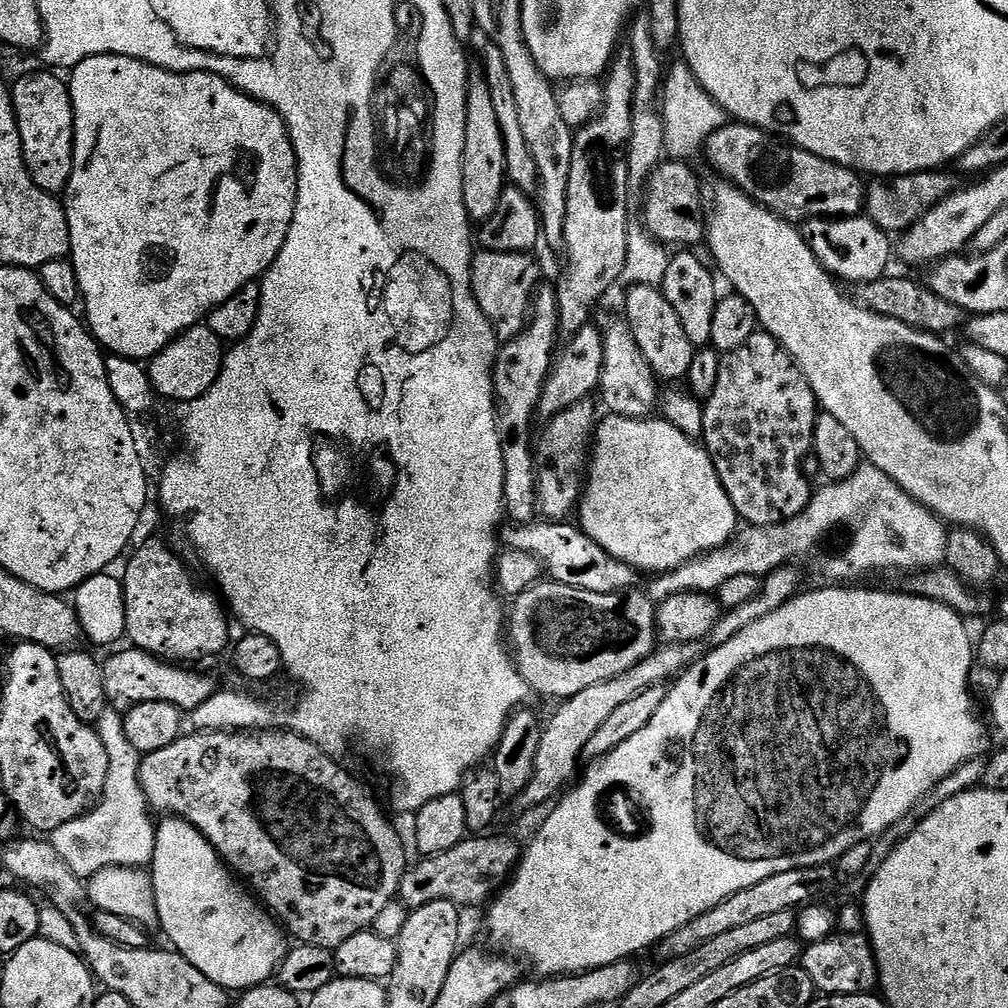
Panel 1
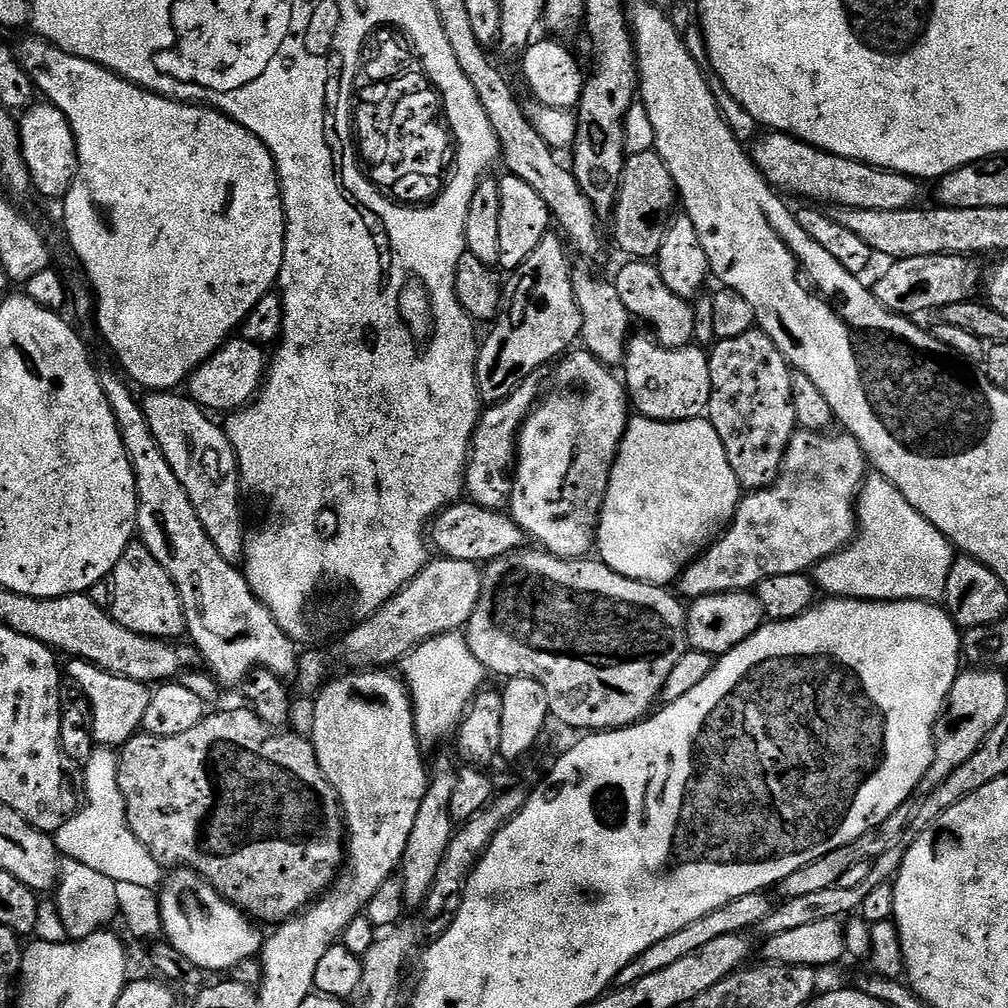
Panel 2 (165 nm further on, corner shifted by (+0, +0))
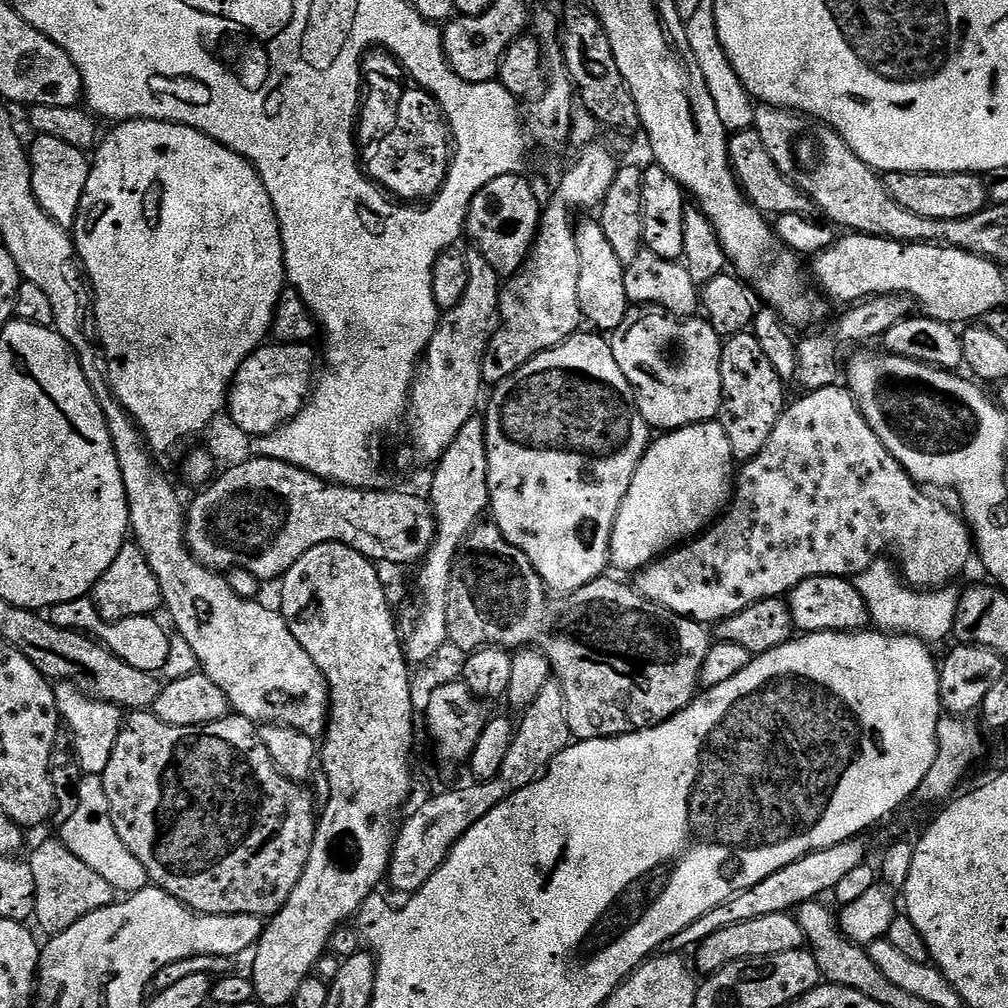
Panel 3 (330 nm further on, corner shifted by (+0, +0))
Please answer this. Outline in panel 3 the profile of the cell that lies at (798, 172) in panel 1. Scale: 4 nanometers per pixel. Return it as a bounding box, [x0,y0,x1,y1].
[883,172,990,220]

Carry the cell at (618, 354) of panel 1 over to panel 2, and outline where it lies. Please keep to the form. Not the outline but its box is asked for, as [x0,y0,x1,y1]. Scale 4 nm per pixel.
[572,262,634,366]

